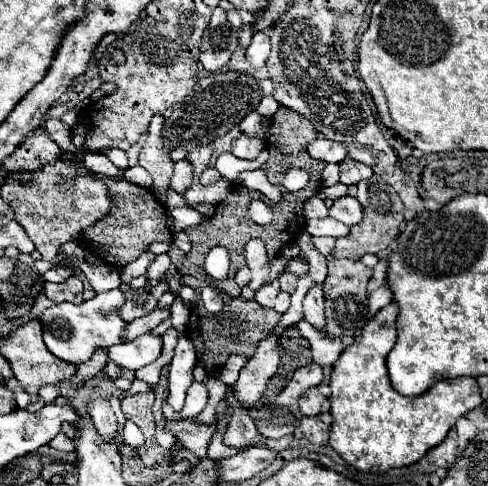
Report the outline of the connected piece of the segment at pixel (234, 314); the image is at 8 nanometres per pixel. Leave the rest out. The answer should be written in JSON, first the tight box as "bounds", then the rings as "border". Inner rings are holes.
{"bounds":[188,294,280,370],"border":[[[222,294],[224,308],[218,314],[208,312],[192,312],[190,324],[188,324],[188,336],[196,346],[198,364],[202,364],[206,370],[216,370],[226,364],[228,356],[240,354],[240,356],[254,356],[260,340],[266,338],[268,332],[274,330],[274,326],[280,322],[280,314],[274,308],[264,308],[256,300],[244,300],[242,296],[232,298],[228,294]]]}

